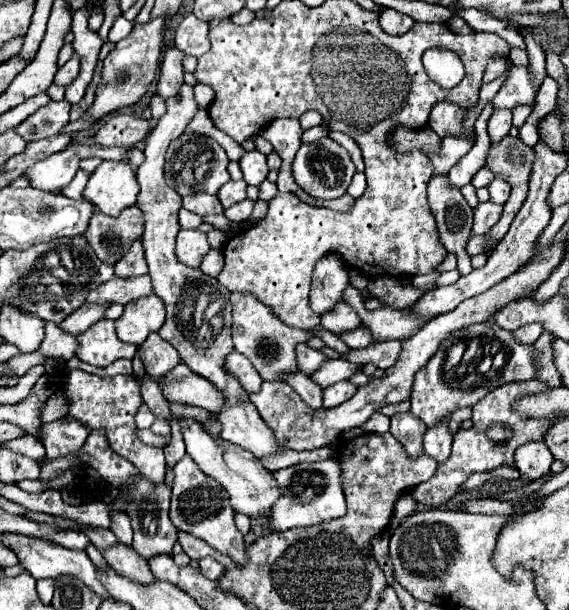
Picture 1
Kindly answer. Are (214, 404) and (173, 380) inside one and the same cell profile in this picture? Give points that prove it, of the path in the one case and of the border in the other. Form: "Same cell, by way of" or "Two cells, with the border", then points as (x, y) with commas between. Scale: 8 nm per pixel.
Same cell, by way of (192, 395)

